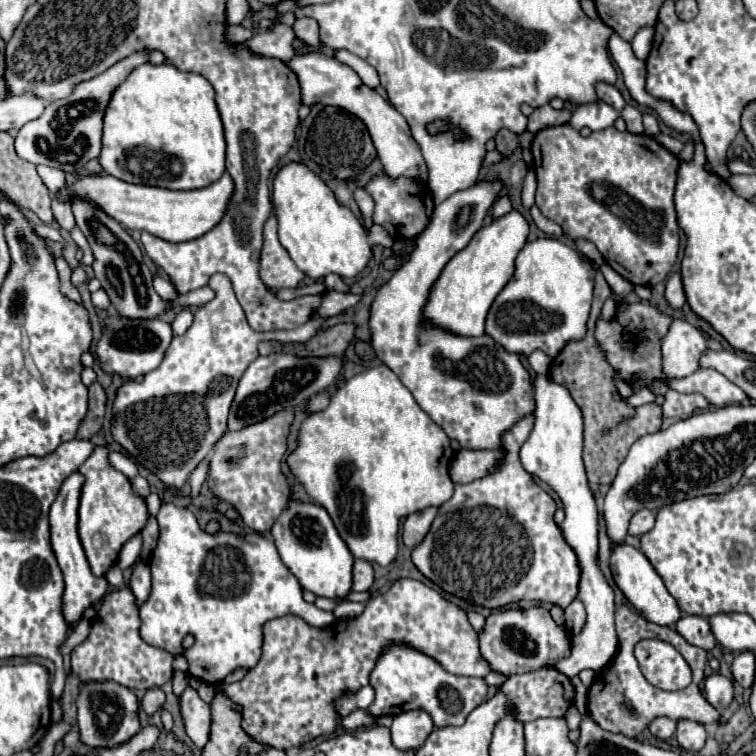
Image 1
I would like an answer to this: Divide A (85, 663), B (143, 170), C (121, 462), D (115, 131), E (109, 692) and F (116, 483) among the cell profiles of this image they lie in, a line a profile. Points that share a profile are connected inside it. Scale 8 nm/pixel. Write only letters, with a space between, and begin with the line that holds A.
A
B D
C
E
F

